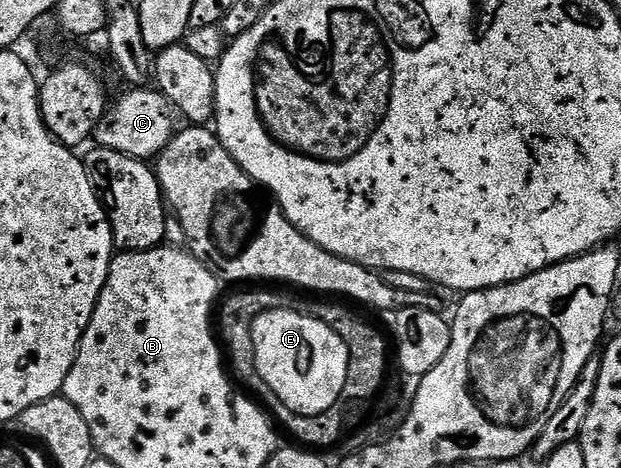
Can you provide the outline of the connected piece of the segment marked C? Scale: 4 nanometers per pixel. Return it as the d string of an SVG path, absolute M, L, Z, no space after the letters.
M135 86L127 91L131 92L125 93L116 104L114 101L101 118L95 128L94 143L144 162L154 161L177 131L177 124L171 121L172 106L166 96L154 87Z

